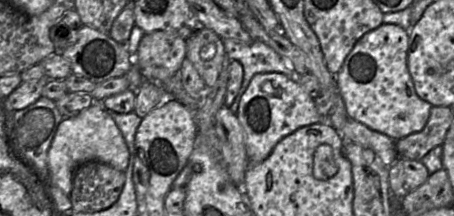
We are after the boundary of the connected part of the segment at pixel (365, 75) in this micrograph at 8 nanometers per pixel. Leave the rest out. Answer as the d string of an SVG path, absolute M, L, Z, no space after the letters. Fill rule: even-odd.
M382 23L355 43L335 76L349 119L395 141L421 131L433 107L417 95L408 71L408 33L397 24Z

